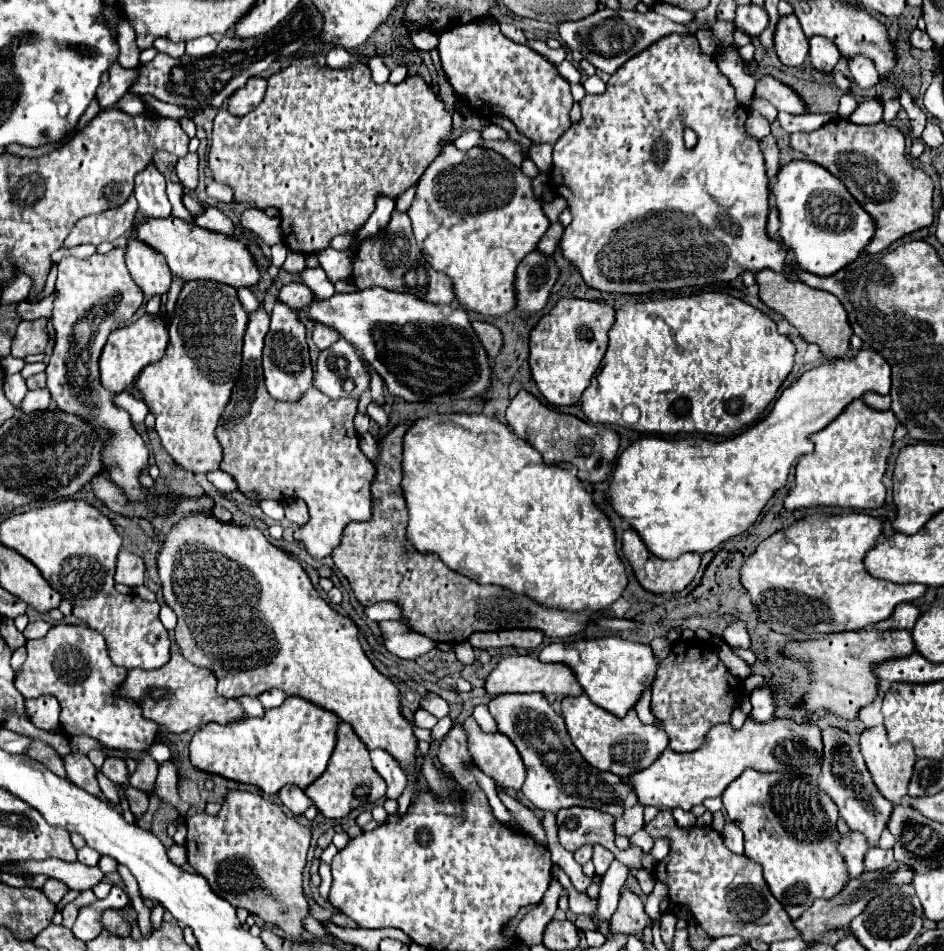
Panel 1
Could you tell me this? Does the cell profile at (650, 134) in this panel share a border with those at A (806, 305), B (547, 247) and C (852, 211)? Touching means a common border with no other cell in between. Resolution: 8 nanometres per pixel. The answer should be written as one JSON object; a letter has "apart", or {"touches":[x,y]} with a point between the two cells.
{"A":{"touches":[774,271]},"B":{"touches":[561,236]},"C":{"touches":[785,249]}}

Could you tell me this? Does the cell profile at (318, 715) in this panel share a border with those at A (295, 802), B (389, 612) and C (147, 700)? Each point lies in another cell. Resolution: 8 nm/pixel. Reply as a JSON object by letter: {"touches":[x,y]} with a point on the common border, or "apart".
{"A":{"touches":[291,783]},"B":"apart","C":{"touches":[219,722]}}

